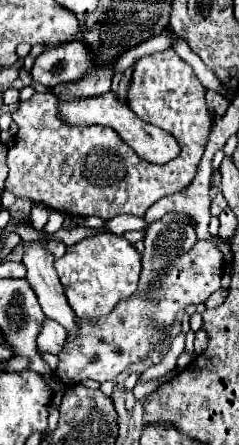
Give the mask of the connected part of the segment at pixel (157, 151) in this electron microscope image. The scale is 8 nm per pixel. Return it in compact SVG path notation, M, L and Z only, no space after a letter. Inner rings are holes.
M106 93L104 97L94 97L94 99L84 99L84 101L60 101L60 113L64 117L64 121L72 123L72 125L106 125L112 127L116 133L120 133L120 137L146 161L150 163L168 163L172 159L176 159L180 155L180 145L176 141L174 135L162 131L160 127L154 127L150 123L144 123L142 119L136 117L136 113L126 107L124 103L120 103L114 93Z

